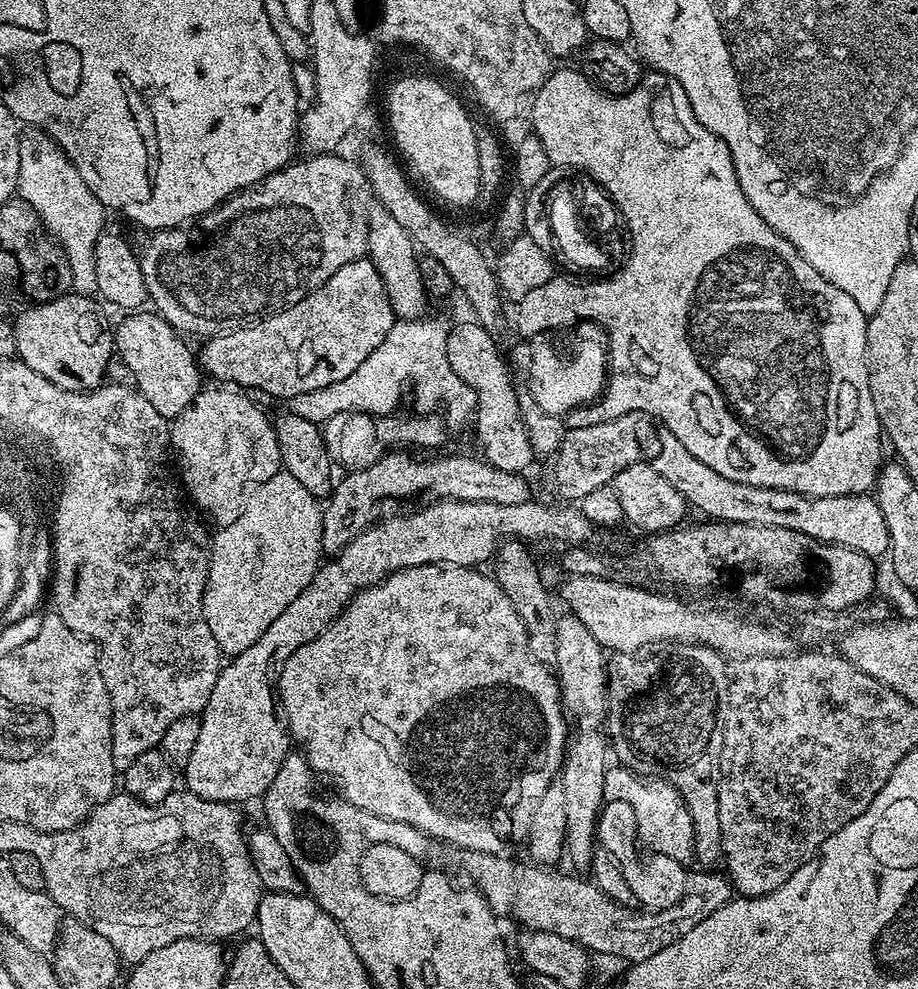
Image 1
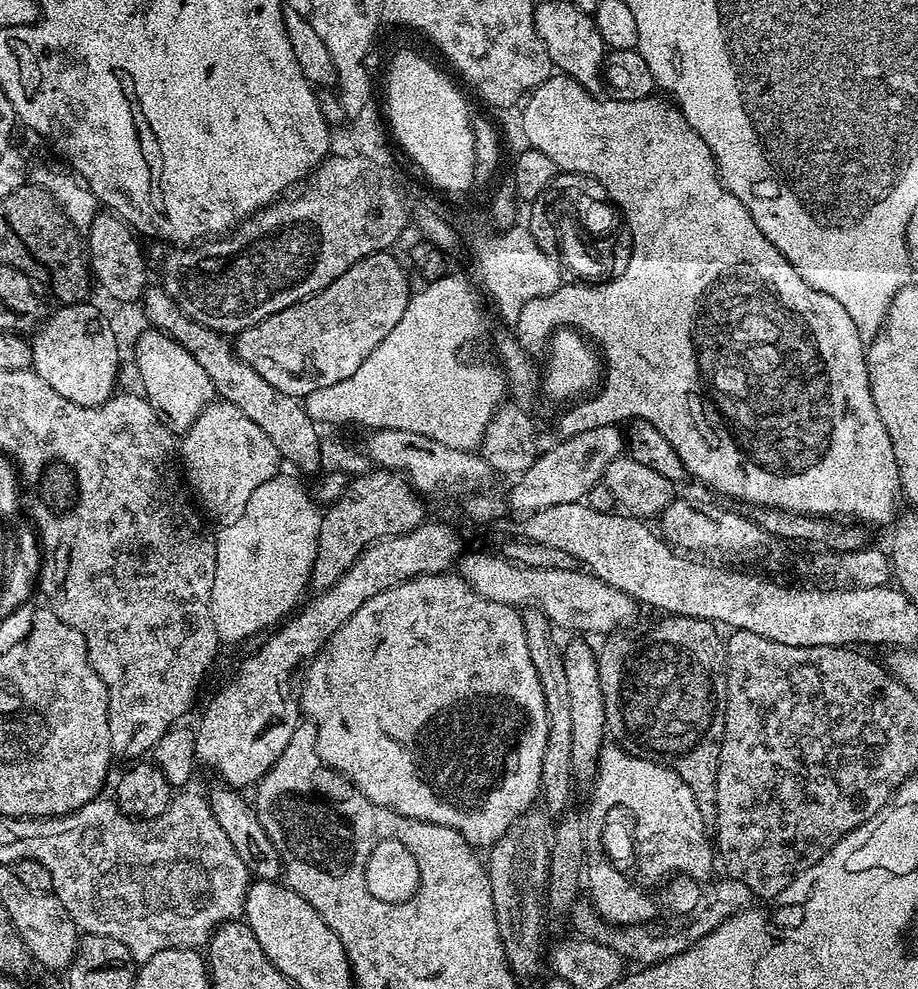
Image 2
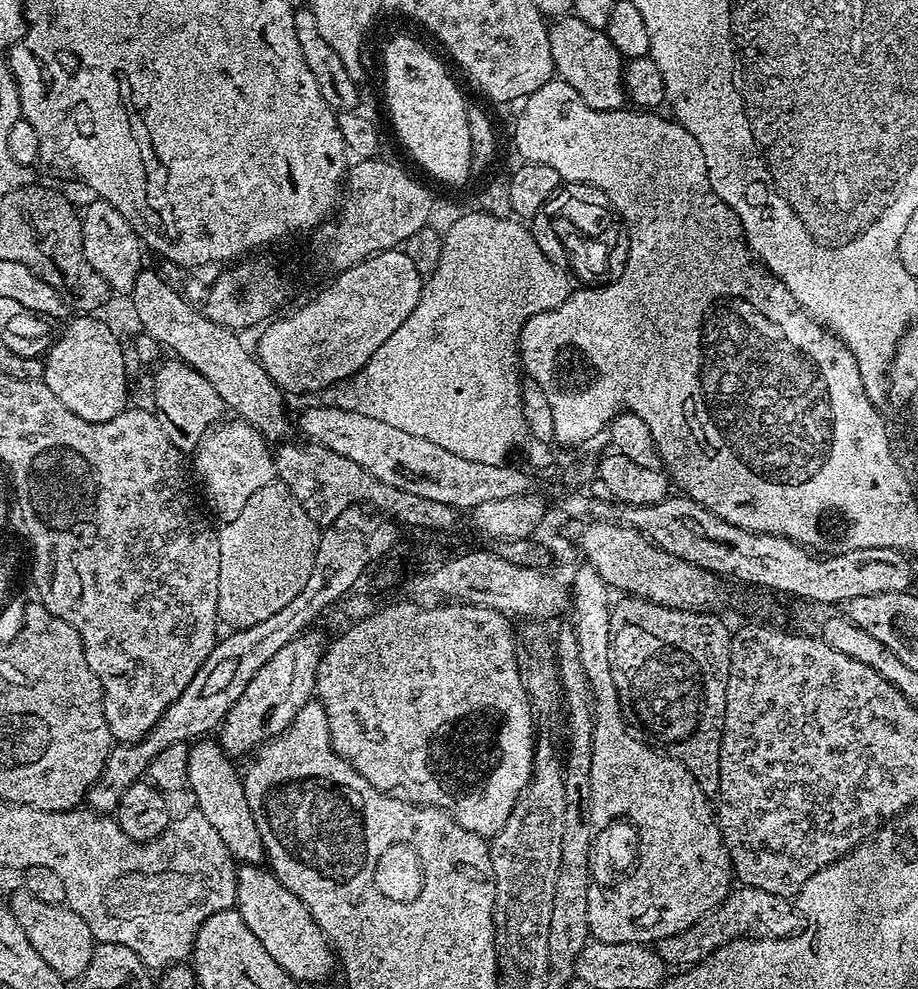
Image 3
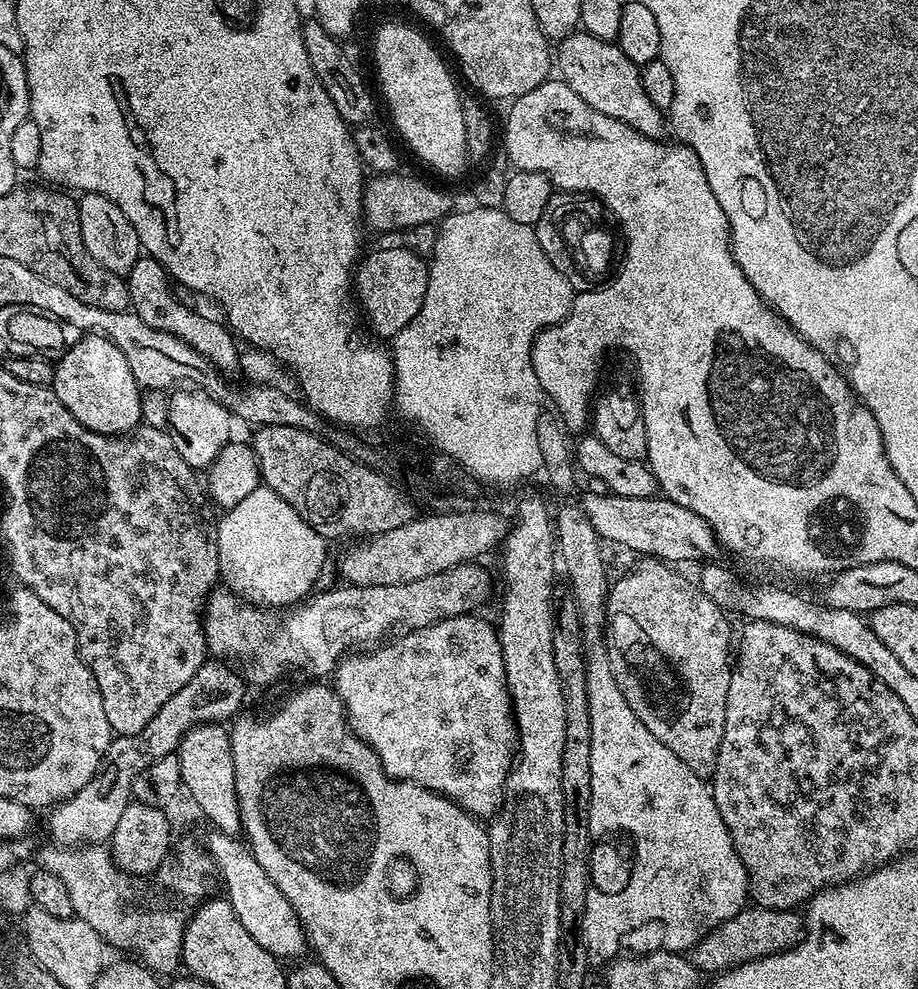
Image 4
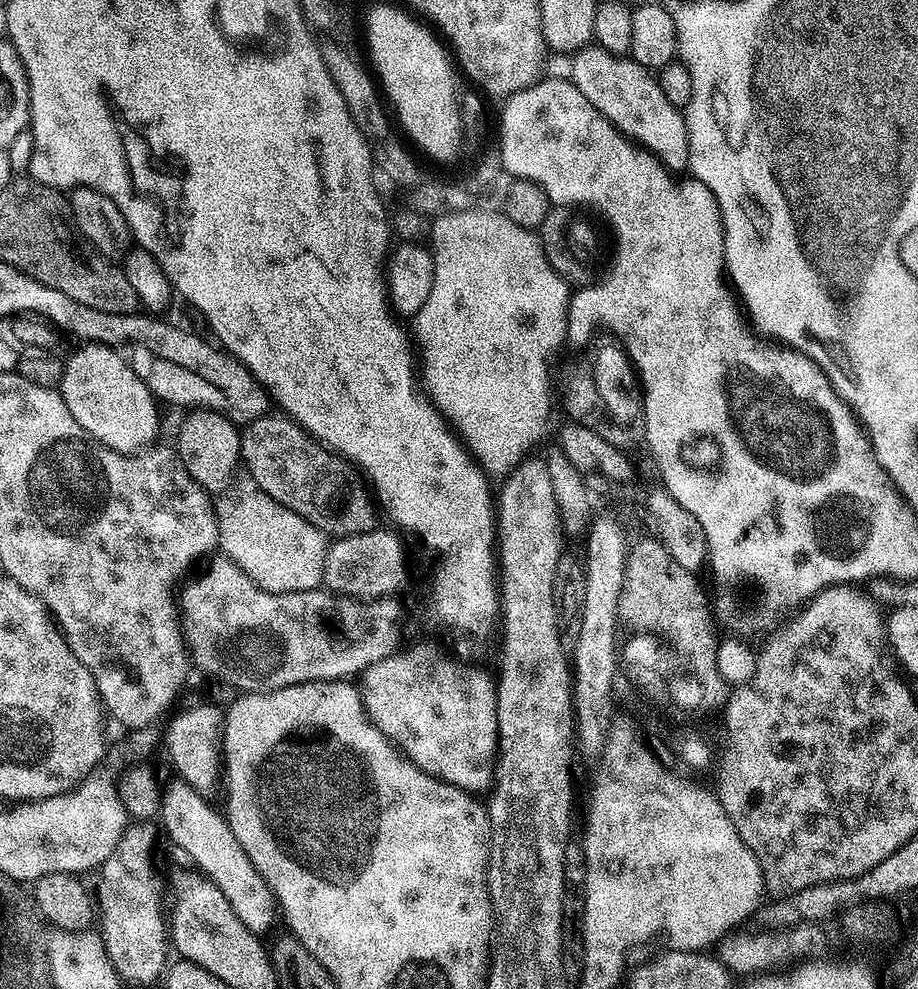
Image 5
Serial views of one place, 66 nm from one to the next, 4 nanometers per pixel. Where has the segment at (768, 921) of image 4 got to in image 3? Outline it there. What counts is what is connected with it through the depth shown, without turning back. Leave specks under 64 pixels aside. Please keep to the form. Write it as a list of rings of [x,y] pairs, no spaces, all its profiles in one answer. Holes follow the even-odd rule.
[[[737,887],[729,892],[728,897],[712,912],[708,912],[694,926],[690,926],[682,934],[674,934],[670,938],[659,941],[655,945],[655,951],[668,966],[691,966],[700,964],[708,956],[714,954],[722,946],[726,946],[732,940],[741,939],[759,920],[772,916],[776,912],[777,897],[759,892],[757,888]]]

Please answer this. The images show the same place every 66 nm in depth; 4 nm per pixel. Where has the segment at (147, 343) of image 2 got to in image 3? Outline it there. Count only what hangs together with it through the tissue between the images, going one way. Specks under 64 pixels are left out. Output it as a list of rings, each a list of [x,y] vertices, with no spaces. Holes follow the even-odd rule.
[[[169,358],[164,365],[156,372],[156,377],[152,380],[152,396],[156,399],[154,405],[155,411],[162,417],[166,427],[166,438],[170,438],[170,442],[174,442],[174,446],[182,454],[192,454],[204,440],[205,436],[213,430],[214,425],[221,419],[220,415],[226,412],[225,404],[218,396],[214,386],[210,384],[196,369],[192,369],[190,365],[185,364],[177,358]]]

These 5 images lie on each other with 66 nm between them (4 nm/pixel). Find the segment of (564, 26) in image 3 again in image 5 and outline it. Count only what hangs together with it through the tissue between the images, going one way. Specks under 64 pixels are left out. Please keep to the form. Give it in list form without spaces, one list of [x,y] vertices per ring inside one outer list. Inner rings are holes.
[[[599,46],[581,48],[571,57],[572,73],[570,79],[578,90],[619,132],[623,132],[629,140],[639,147],[648,149],[665,168],[669,170],[682,170],[688,168],[688,131],[684,122],[684,114],[681,109],[675,108],[662,94],[659,79],[649,69],[643,68],[640,63],[632,59],[631,55],[616,56]]]

